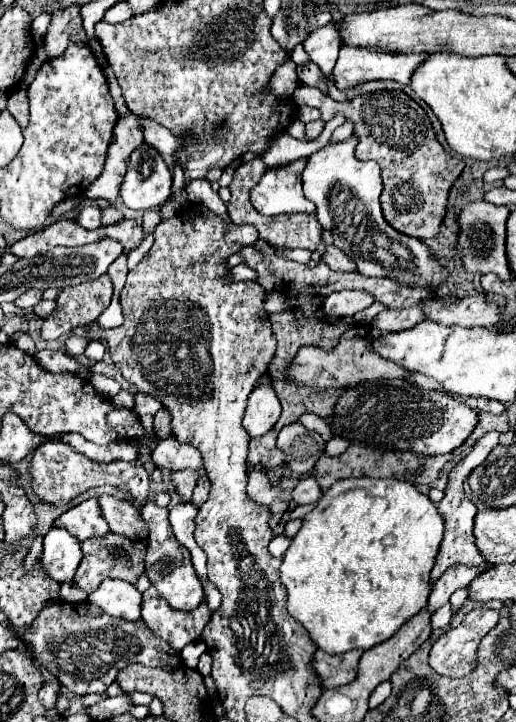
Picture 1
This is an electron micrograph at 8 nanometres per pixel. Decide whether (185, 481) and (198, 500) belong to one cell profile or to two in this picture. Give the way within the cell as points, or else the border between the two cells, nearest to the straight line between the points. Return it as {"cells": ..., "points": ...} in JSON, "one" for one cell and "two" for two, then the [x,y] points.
{"cells":"two","points":[[191,502],[193,489],[195,488],[195,485],[197,484],[197,481],[200,478]]}

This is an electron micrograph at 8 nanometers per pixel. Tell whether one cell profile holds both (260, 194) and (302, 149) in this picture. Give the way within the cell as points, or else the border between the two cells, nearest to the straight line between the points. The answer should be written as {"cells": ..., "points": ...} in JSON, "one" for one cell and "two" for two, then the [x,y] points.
{"cells":"two","points":[[268,169],[275,169],[275,167],[283,167],[283,165],[289,165],[289,163],[293,163],[293,161],[297,161],[301,158],[306,158]]}

